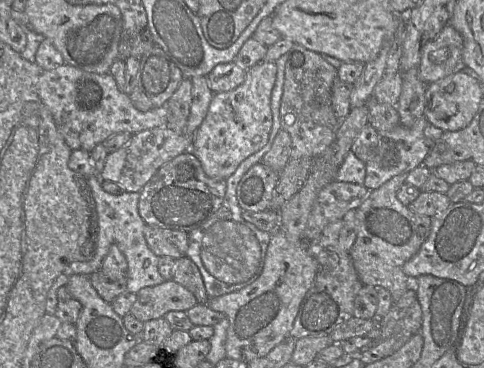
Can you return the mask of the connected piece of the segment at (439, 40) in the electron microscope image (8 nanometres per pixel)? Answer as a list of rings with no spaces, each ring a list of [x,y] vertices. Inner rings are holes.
[[[449,23],[423,47],[418,66],[421,81],[431,84],[463,70],[463,38]]]

